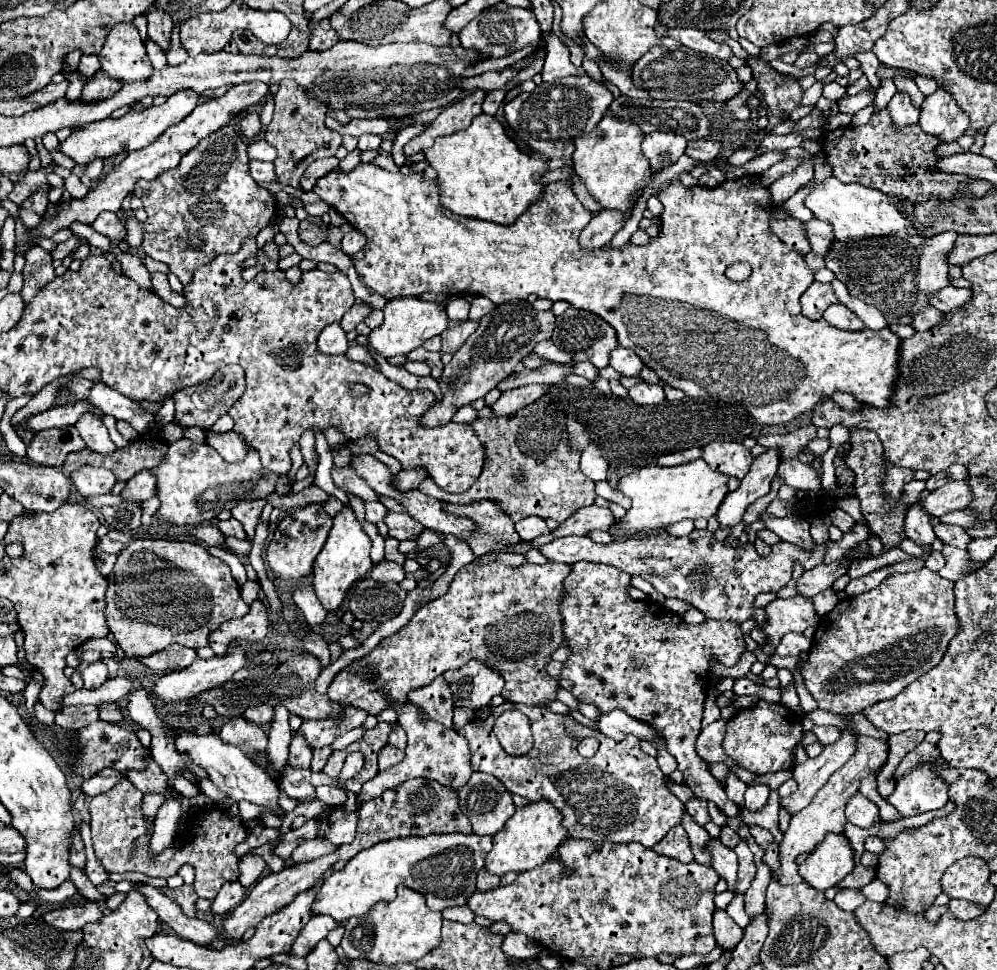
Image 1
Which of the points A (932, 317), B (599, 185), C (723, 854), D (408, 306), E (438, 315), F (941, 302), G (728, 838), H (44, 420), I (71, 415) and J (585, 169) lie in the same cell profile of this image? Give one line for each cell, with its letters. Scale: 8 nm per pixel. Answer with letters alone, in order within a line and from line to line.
A
B J
C
D E
F
G
H I

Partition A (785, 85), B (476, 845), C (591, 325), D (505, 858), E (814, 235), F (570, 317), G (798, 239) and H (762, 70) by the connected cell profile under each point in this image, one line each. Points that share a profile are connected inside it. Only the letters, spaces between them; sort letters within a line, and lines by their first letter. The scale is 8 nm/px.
A H
B
C F
D
E
G

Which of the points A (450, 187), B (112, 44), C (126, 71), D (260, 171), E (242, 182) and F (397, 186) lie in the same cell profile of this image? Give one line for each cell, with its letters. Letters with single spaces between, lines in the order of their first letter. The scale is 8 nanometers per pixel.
A
B C
D
E
F

